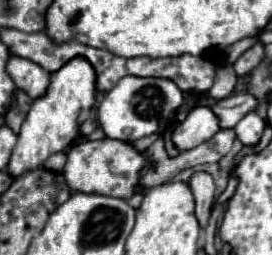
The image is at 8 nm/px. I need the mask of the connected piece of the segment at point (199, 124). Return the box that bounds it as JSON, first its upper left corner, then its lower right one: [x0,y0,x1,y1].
[172,105,220,151]

